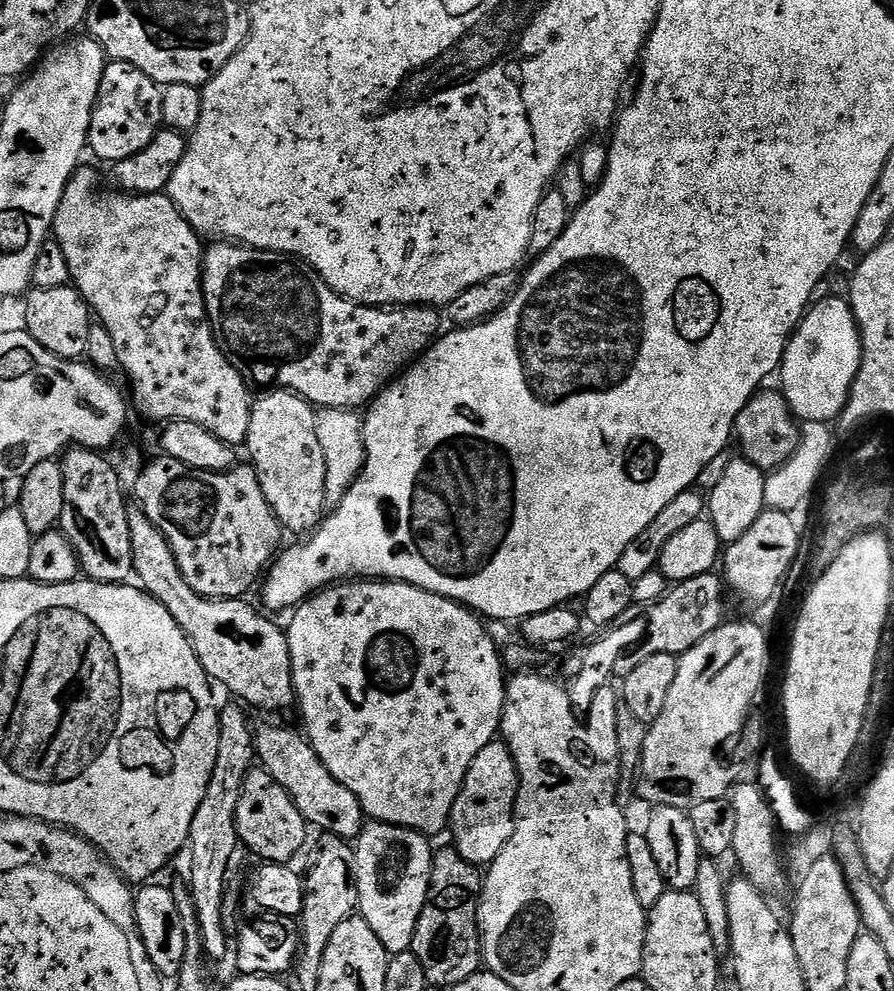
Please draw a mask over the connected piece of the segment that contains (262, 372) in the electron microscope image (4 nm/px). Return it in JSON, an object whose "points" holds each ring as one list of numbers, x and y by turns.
{"points":[[219,241,214,246,209,245,205,251,203,266,203,292,207,304,209,320,213,331,219,337,225,354,232,361,237,370,243,374,244,379,256,384,260,390,283,390,294,392,303,400,317,409,321,408,346,408,360,410,371,405,372,401,405,371,406,366,424,355,441,335,440,316,432,306,381,306,372,308,369,304,357,304,354,300,345,300,343,296,333,290,313,268,299,257,283,255,281,252,271,252,268,249,250,248,247,245,238,245,234,242]]}

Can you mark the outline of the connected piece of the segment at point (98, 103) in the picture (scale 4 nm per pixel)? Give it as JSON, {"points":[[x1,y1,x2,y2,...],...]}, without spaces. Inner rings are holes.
{"points":[[121,60,105,63,102,82,98,86,98,98,94,102,90,118,88,131,90,152,100,160,115,162,138,154,138,150,146,150,146,146,150,146,152,139,162,130,163,97,161,85,146,74,142,74,138,66,130,66,130,62]]}

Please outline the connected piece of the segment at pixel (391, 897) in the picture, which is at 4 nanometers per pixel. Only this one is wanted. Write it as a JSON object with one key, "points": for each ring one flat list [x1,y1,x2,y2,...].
{"points":[[379,822,365,823,364,831,356,837,356,885,359,888,359,915,378,934,378,942,389,952,411,949,418,918,428,901,432,885,434,847,427,835,413,828]]}

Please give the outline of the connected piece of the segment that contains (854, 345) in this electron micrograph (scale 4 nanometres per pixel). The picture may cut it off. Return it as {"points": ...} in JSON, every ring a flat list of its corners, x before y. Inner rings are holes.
{"points":[[824,298,820,302,818,300,813,303,788,343,780,367,781,389,798,420,820,421,828,424,832,419,839,419,843,415,844,408,848,404,849,390,861,366,861,354,860,330,851,303,847,299,840,298]]}

